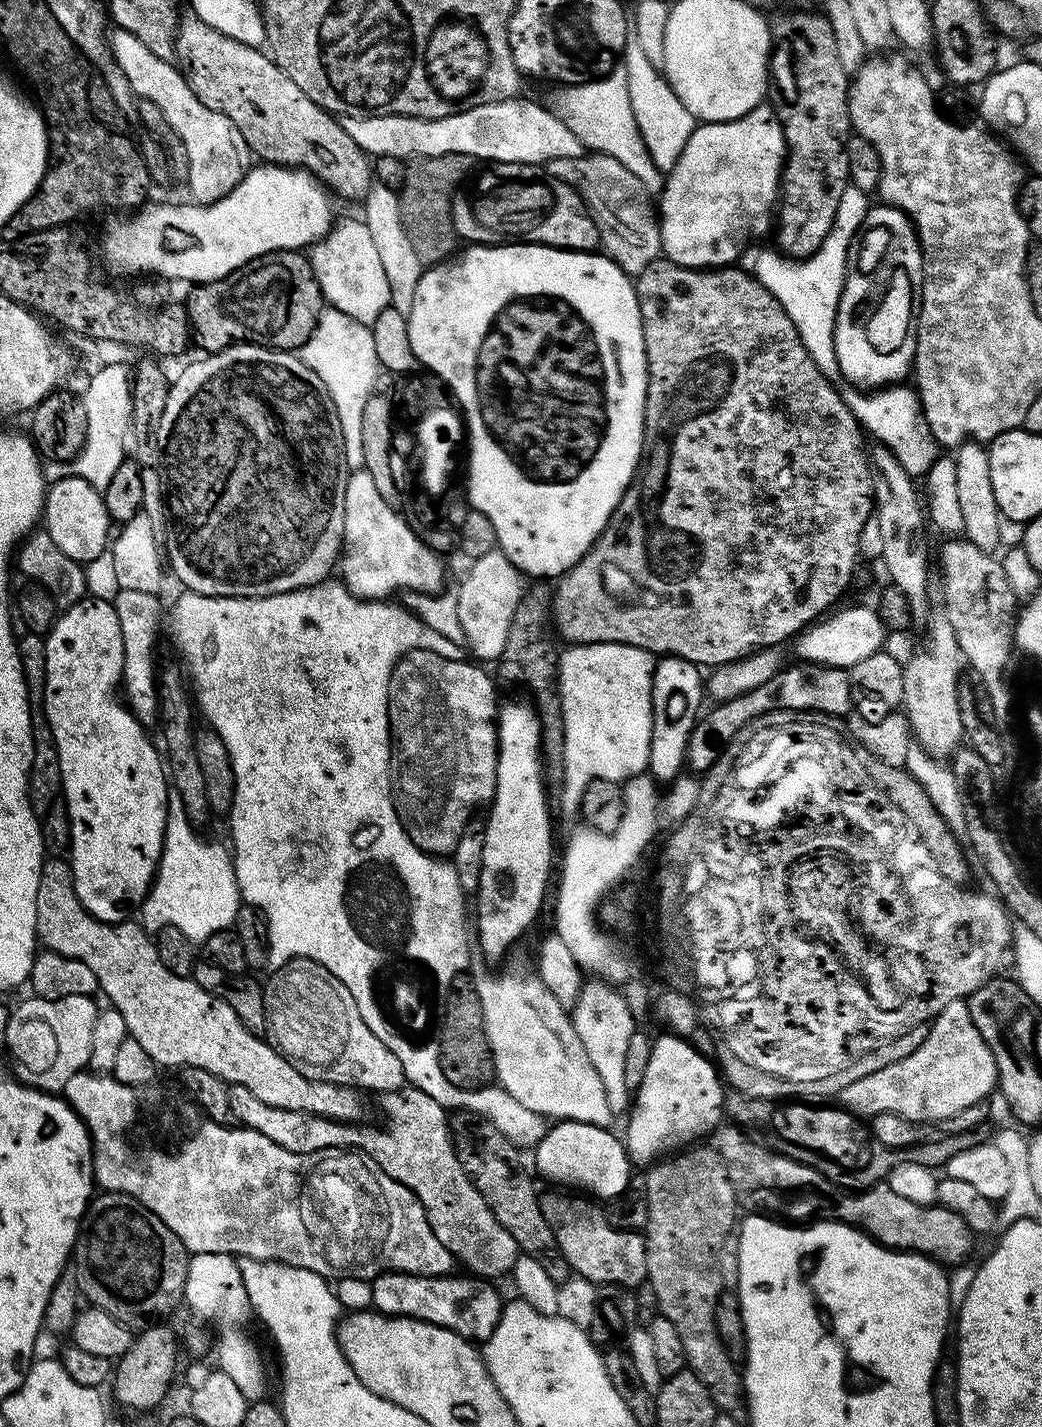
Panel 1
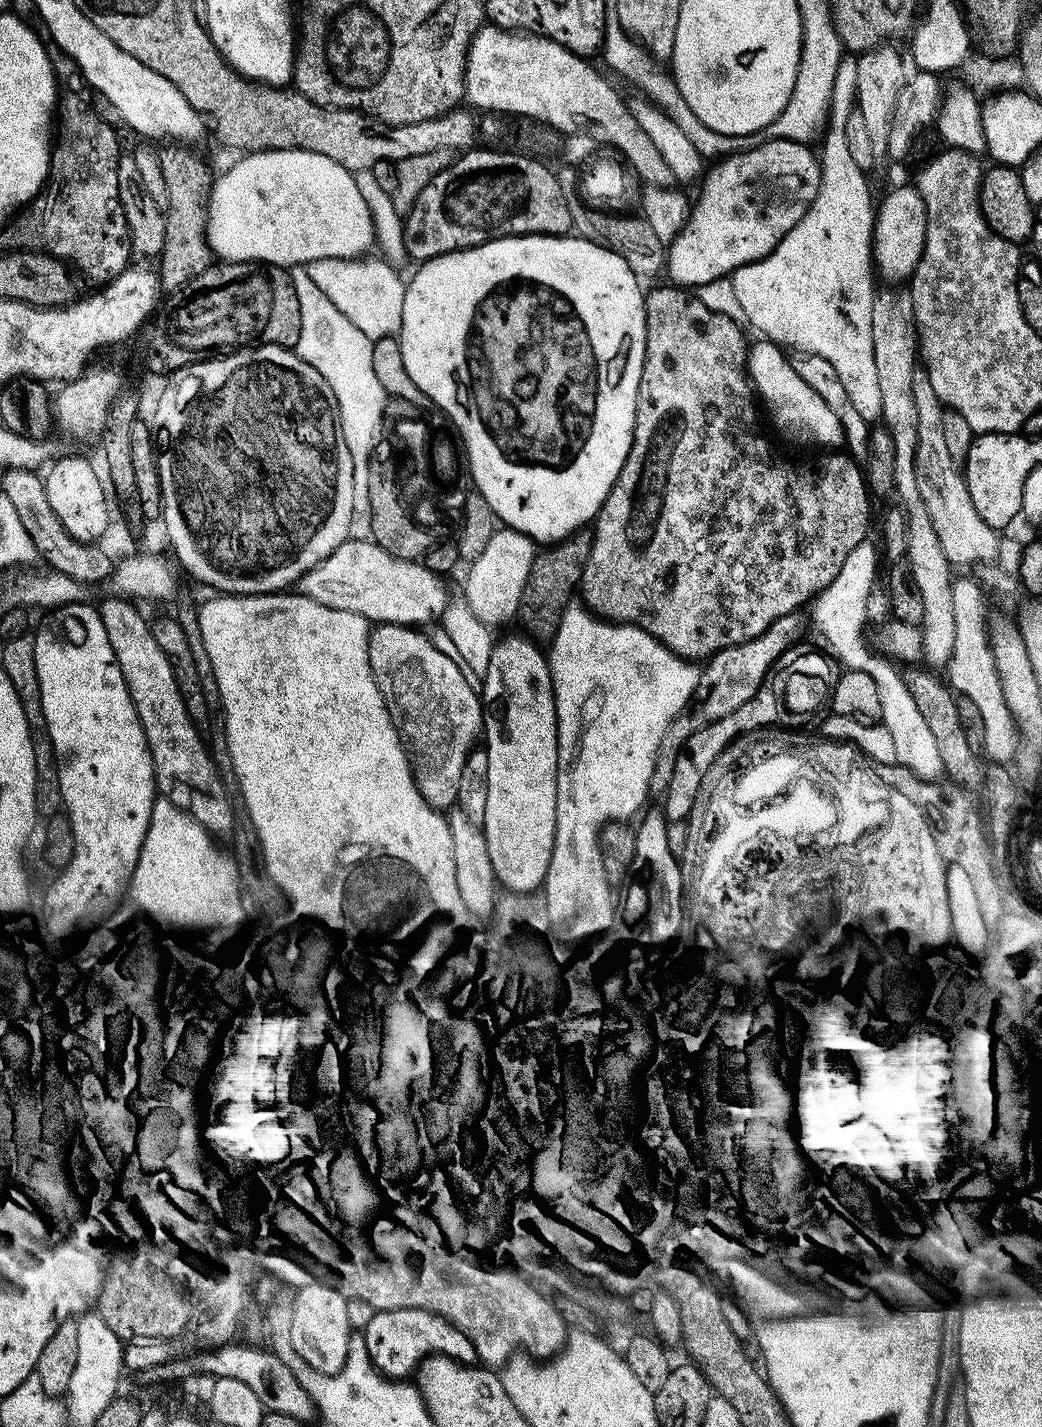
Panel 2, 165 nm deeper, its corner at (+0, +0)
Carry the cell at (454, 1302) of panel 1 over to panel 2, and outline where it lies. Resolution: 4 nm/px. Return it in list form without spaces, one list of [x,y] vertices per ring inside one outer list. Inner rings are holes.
[[[386,1310],[375,1311],[370,1324],[362,1331],[370,1362],[382,1376],[397,1382],[411,1377],[427,1356],[449,1356],[460,1364],[469,1366],[477,1363],[474,1342],[462,1334],[446,1318],[430,1310]]]

